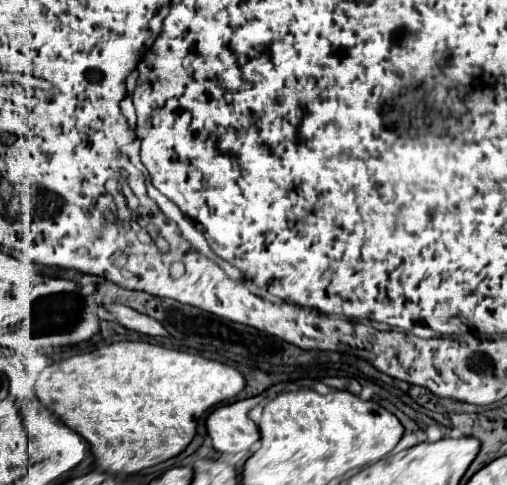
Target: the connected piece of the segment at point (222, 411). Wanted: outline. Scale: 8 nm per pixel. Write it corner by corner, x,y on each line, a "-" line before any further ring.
263,396
237,400
215,408
207,416
207,434
213,440
213,448
221,454
237,454
249,450
259,440
257,426
249,420
249,410
259,404

